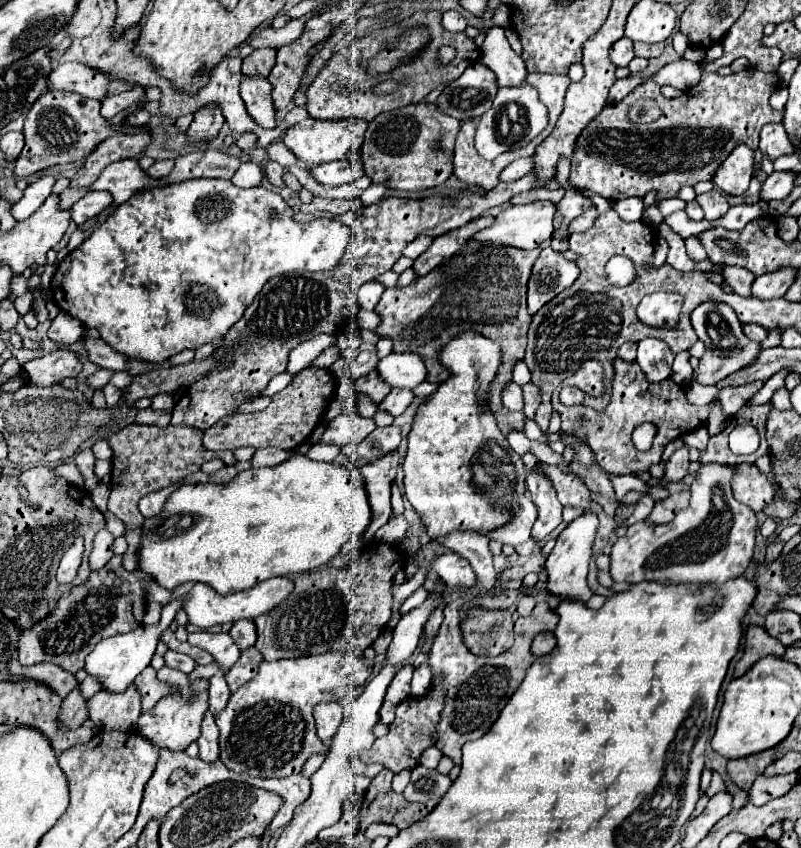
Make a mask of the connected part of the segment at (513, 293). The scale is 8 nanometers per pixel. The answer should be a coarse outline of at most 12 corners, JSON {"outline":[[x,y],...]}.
{"outline":[[542,247],[466,251],[390,287],[374,309],[394,351],[442,383],[442,347],[474,331],[502,349],[486,401],[524,359]]}

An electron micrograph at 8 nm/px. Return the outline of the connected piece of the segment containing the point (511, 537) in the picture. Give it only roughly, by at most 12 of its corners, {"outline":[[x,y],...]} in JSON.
{"outline":[[530,497],[518,499],[520,511],[488,537],[522,545],[530,539],[536,507]]}

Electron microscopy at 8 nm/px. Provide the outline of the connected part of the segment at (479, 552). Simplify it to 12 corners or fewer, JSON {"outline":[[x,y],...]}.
{"outline":[[452,533],[448,549],[466,557],[478,575],[468,593],[492,589],[496,569],[490,539],[476,533]]}

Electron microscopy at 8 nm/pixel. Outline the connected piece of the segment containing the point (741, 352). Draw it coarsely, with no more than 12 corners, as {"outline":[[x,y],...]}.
{"outline":[[704,301],[692,327],[706,343],[694,381],[716,385],[750,365],[760,343],[734,309]]}

